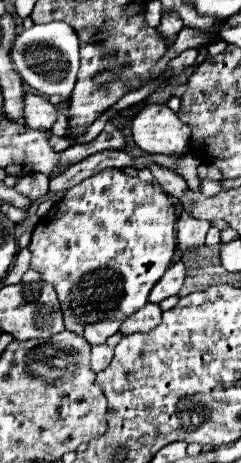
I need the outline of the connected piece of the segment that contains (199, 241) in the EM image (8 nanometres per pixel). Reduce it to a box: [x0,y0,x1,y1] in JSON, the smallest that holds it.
[177,210,211,250]

